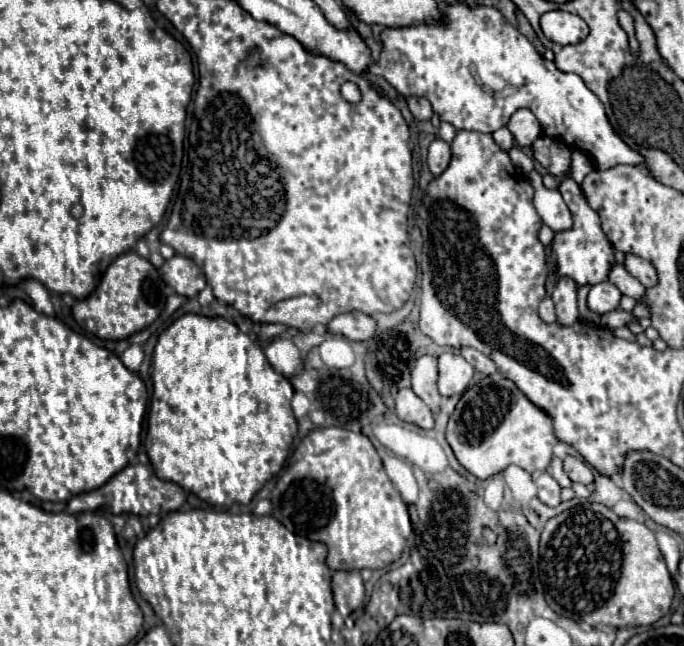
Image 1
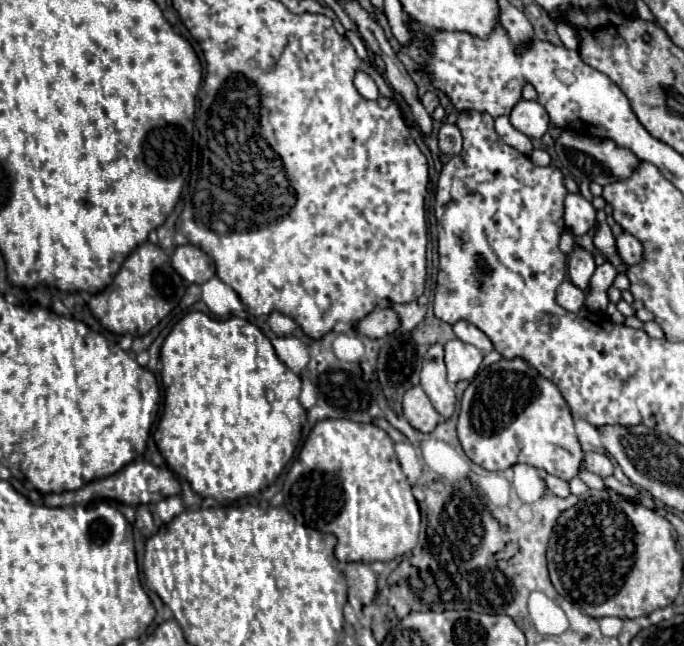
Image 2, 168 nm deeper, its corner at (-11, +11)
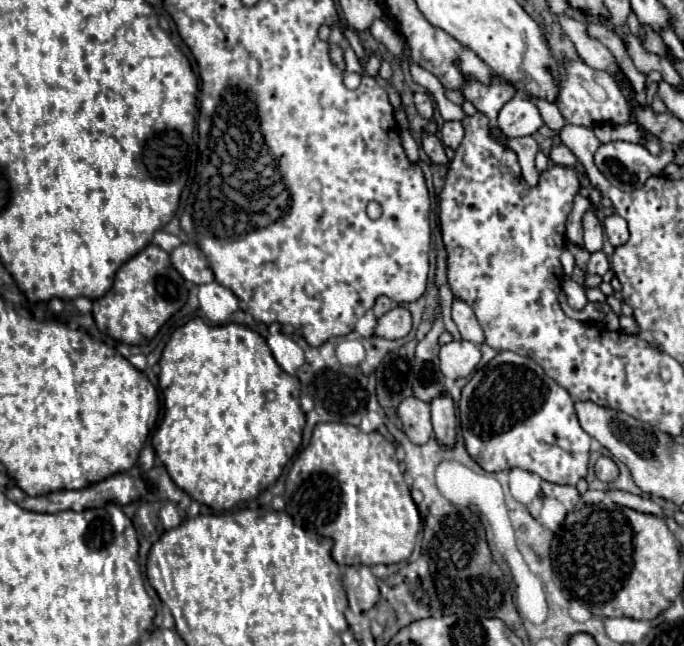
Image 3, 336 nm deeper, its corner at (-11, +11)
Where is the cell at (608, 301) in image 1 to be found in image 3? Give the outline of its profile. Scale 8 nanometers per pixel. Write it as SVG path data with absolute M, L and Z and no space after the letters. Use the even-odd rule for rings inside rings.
M594 252L590 254L590 260L586 264L586 270L590 274L598 274L598 276L604 276L608 270L610 270L610 264L608 264L608 258L604 256L604 252Z

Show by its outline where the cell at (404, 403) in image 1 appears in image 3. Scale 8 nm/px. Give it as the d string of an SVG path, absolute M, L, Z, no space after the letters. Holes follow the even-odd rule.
M414 396L402 400L398 406L398 418L402 422L404 434L414 444L426 444L432 438L432 422L430 422L430 406Z

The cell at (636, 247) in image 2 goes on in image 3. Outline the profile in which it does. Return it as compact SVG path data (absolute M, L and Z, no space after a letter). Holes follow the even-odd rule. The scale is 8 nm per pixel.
M612 214L612 216L604 218L604 232L606 232L612 246L620 246L620 244L624 244L628 240L626 220L620 218L618 214Z

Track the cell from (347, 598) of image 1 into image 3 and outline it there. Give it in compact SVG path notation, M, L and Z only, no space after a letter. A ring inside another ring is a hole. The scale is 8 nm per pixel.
M346 566L344 588L352 611L367 611L378 602L378 582L368 566Z

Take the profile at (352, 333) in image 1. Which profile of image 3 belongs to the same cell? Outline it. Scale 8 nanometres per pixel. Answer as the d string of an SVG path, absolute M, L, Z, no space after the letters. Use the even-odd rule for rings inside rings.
M396 304L390 312L386 312L382 318L378 318L376 336L388 338L388 340L396 340L396 338L404 338L410 330L412 330L410 312L404 306Z

